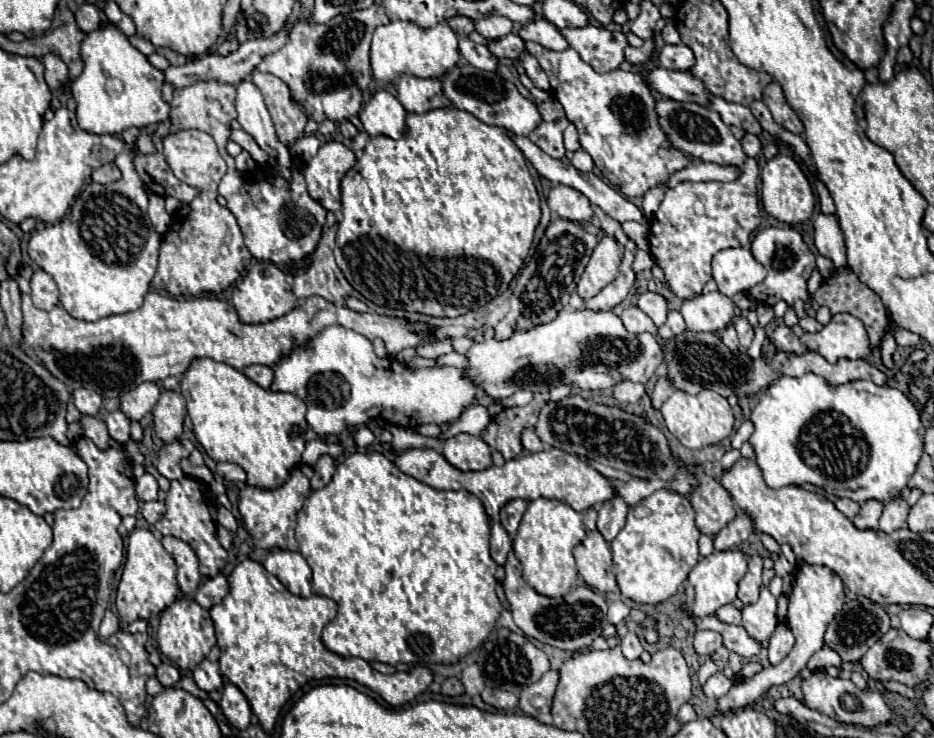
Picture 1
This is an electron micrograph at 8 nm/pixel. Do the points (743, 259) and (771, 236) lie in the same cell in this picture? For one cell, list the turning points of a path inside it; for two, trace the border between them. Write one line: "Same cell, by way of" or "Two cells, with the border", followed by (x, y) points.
Two cells, with the border (749, 293), (754, 285), (761, 283), (765, 279), (766, 274), (764, 266), (761, 266), (761, 263), (754, 259), (750, 247)

